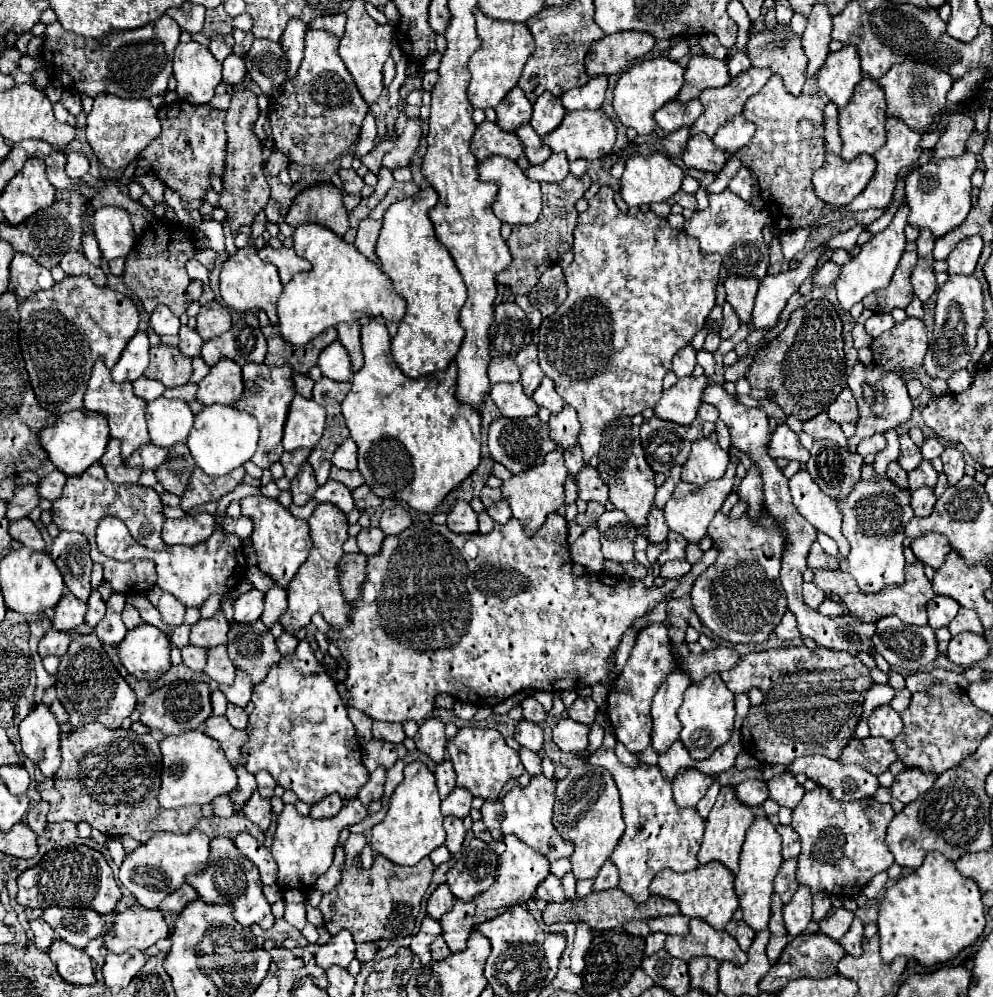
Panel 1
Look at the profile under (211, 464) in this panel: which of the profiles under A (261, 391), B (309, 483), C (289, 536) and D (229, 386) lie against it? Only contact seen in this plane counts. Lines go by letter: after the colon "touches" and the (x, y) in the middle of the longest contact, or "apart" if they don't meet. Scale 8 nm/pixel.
A: touches (257, 424)
B: apart
C: apart
D: touches (218, 403)

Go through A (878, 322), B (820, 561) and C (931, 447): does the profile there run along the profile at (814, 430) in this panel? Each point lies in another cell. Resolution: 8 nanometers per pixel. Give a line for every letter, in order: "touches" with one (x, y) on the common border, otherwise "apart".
A: apart
B: apart
C: apart

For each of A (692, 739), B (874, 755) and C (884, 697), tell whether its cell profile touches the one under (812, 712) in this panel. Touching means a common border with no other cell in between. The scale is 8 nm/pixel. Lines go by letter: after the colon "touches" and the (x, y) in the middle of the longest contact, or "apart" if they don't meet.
A: touches (725, 685)
B: touches (843, 748)
C: touches (864, 700)

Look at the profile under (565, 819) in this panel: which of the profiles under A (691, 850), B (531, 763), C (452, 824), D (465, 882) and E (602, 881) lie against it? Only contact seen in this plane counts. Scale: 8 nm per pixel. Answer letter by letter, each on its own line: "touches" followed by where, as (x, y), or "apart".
A: touches (619, 798)
B: apart
C: apart
D: apart
E: touches (600, 868)

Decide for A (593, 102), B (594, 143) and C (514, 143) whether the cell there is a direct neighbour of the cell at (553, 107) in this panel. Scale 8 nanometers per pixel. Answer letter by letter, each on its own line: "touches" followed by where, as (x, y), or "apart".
A: touches (562, 103)
B: touches (557, 125)
C: apart

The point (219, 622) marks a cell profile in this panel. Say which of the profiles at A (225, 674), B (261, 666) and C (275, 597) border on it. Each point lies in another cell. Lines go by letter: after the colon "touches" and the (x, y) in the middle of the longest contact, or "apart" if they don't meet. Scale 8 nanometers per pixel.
A: touches (216, 646)
B: touches (227, 632)
C: apart

